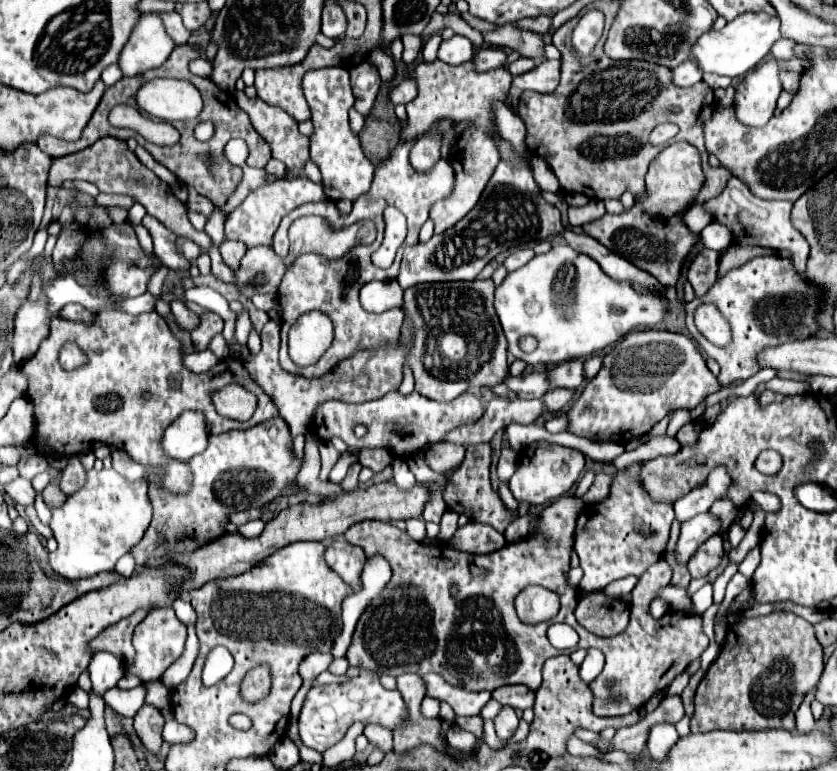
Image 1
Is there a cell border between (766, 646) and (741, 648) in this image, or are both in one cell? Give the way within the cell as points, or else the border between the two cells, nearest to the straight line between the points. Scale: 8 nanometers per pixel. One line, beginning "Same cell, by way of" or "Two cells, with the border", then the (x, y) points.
Same cell, by way of (758, 631)

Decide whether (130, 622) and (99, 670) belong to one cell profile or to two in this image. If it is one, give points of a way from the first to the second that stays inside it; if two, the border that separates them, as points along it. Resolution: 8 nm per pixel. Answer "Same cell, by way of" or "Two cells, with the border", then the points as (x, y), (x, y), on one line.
Two cells, with the border (98, 652), (109, 652), (110, 654), (116, 656), (117, 659), (120, 659), (121, 663), (125, 665)

